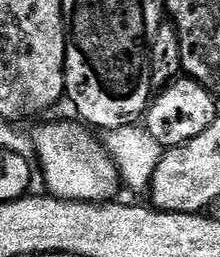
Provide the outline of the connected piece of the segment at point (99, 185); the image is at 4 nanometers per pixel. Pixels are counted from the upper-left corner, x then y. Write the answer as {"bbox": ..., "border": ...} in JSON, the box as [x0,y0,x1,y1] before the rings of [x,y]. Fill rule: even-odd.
{"bbox":[36,120,122,204],"border":[[[60,120],[57,124],[44,124],[36,132],[36,152],[40,155],[40,168],[44,171],[44,184],[48,187],[45,189],[59,200],[83,200],[86,204],[115,201],[122,189],[116,161],[83,123],[75,123]]]}

